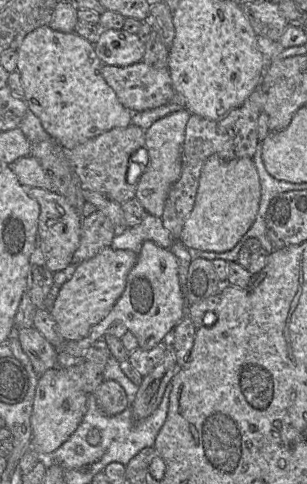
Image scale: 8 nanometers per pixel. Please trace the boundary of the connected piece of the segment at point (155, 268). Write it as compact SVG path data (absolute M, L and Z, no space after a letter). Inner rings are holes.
M145 241L137 261L128 273L124 292L110 312L95 326L89 334L77 341L67 341L58 351L58 365L77 363L87 349L107 334L108 328L115 322L123 323L138 340L139 348L150 350L167 339L174 327L185 317L186 301L180 288L178 259L169 250L153 241Z

